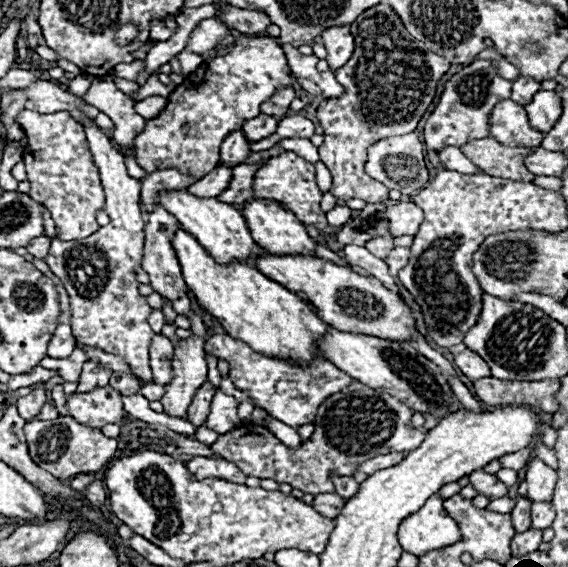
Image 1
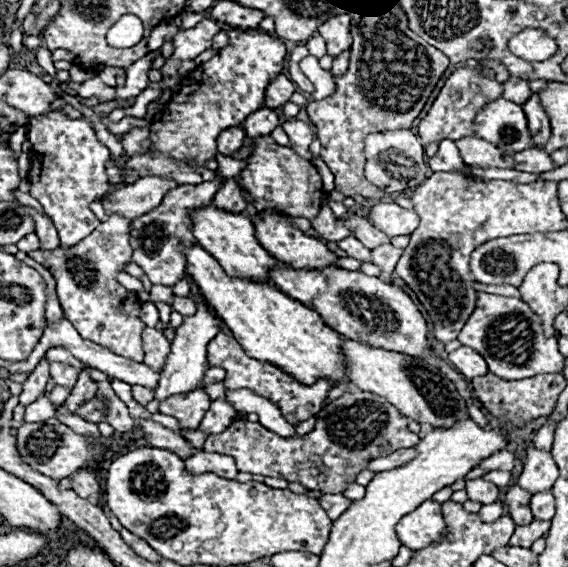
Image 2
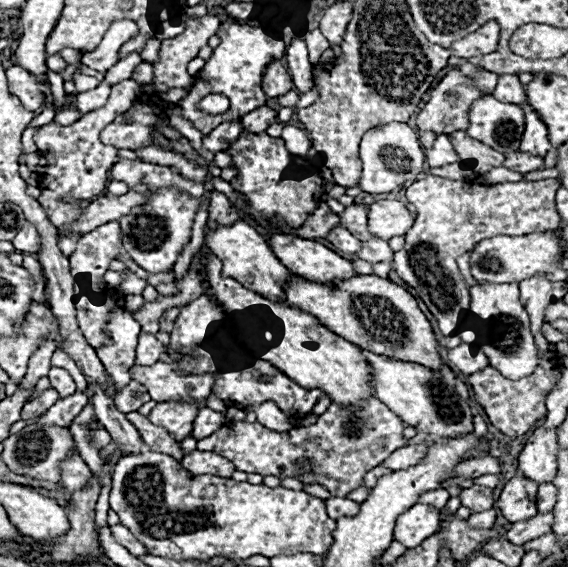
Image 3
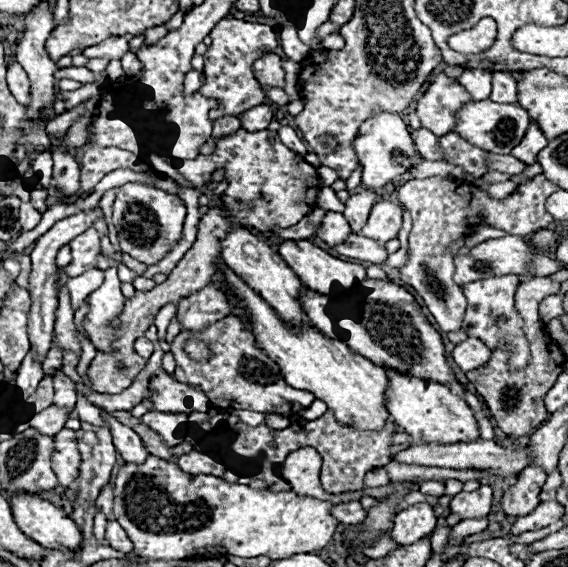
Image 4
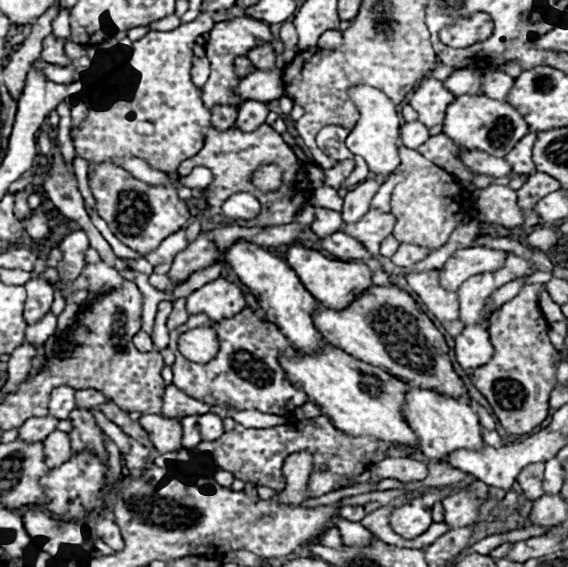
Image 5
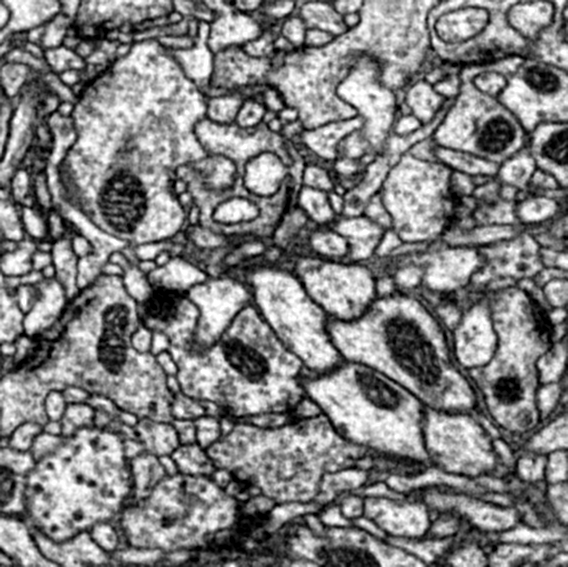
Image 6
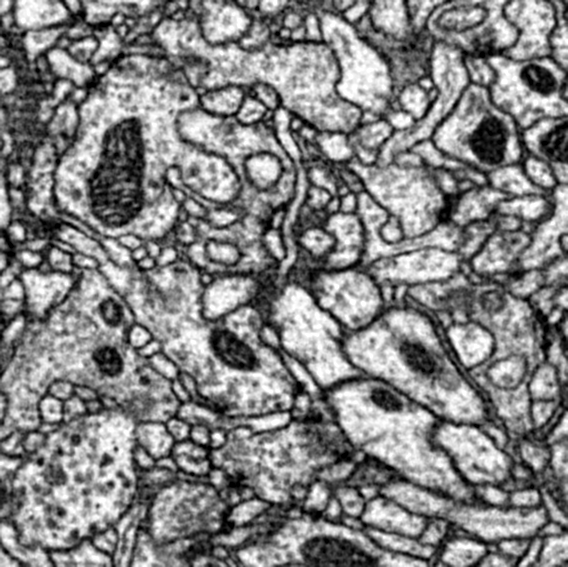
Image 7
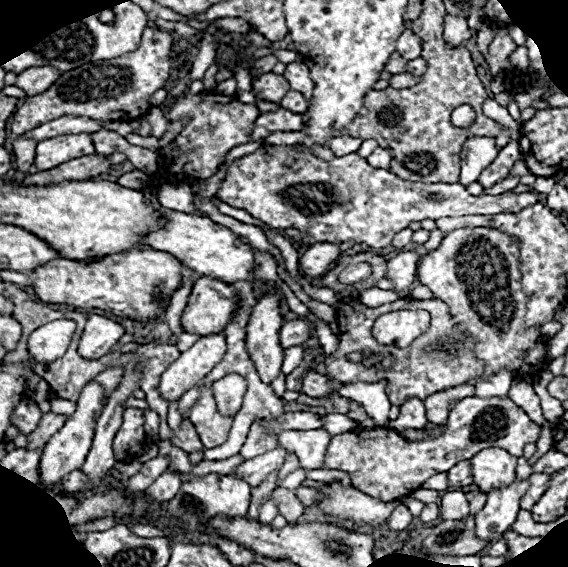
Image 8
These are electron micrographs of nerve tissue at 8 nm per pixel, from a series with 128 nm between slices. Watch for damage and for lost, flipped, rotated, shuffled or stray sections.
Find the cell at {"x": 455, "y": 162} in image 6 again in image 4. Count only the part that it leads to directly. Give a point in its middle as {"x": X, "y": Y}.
{"x": 507, "y": 164}

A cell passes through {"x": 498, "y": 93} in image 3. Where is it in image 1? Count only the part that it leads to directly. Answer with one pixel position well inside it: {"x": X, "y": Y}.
{"x": 524, "y": 89}

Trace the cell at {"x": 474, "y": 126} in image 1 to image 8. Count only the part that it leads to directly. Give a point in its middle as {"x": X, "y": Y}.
{"x": 290, "y": 508}

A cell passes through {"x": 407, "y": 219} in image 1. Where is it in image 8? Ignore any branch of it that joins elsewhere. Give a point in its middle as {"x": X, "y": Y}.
{"x": 265, "y": 354}

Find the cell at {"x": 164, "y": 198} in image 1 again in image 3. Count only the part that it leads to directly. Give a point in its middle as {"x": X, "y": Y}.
{"x": 245, "y": 255}

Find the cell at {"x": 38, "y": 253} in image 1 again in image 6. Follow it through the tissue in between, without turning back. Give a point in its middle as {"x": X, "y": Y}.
{"x": 20, "y": 187}

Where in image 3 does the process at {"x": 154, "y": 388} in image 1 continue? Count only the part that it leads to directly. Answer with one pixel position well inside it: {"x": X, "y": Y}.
{"x": 131, "y": 399}

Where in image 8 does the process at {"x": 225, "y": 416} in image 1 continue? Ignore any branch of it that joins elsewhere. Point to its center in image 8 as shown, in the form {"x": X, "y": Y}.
{"x": 297, "y": 103}

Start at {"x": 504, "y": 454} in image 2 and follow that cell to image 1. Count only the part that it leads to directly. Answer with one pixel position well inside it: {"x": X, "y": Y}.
{"x": 516, "y": 461}

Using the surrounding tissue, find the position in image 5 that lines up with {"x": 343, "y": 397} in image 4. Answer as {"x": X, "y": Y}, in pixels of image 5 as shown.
{"x": 343, "y": 397}

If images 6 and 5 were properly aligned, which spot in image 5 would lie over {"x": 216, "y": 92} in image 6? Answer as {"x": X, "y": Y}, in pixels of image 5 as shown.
{"x": 216, "y": 92}

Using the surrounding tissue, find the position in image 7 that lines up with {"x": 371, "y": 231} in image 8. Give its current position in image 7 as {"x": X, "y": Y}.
{"x": 183, "y": 278}

